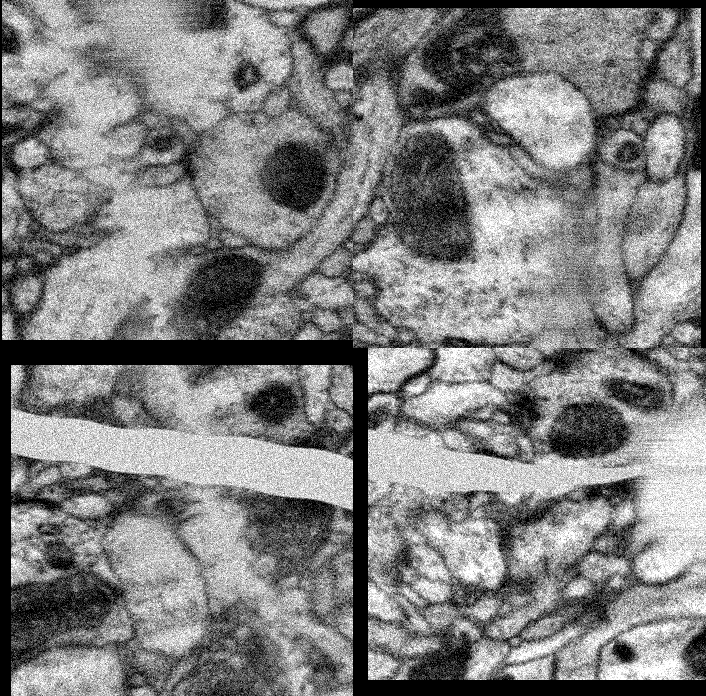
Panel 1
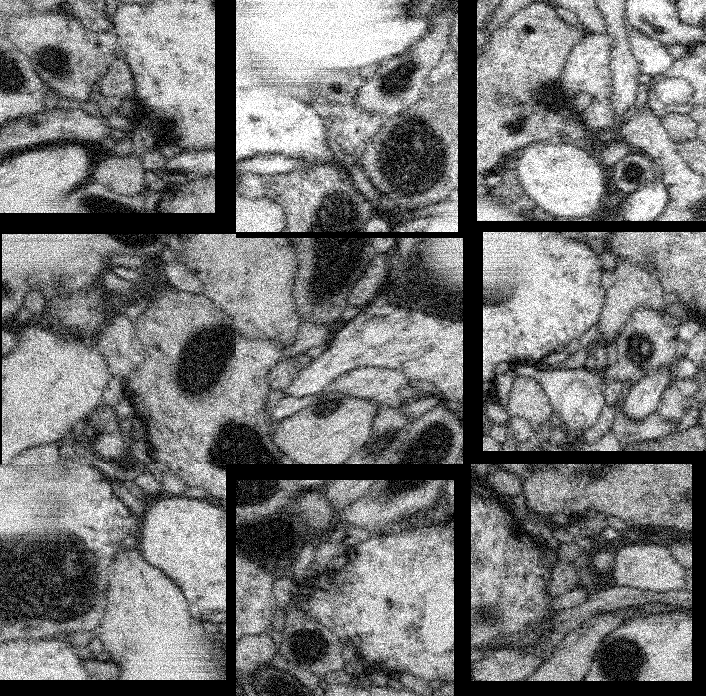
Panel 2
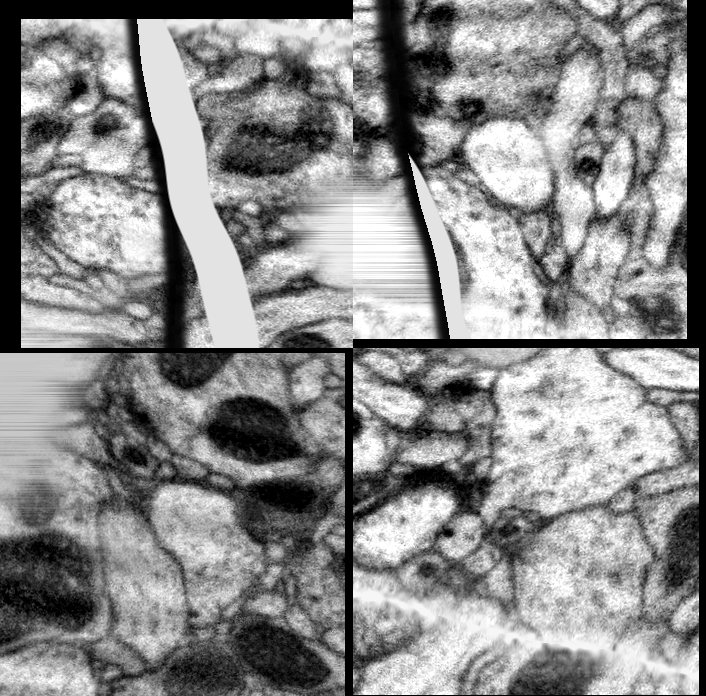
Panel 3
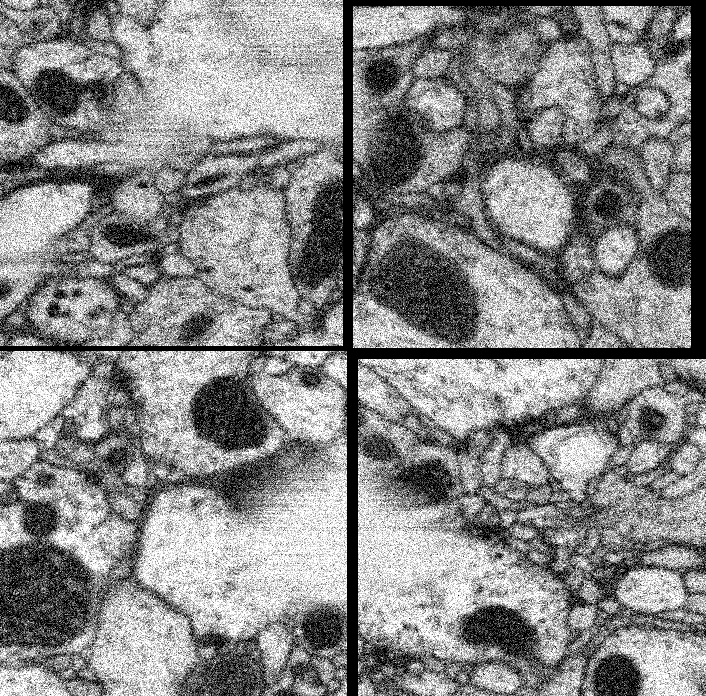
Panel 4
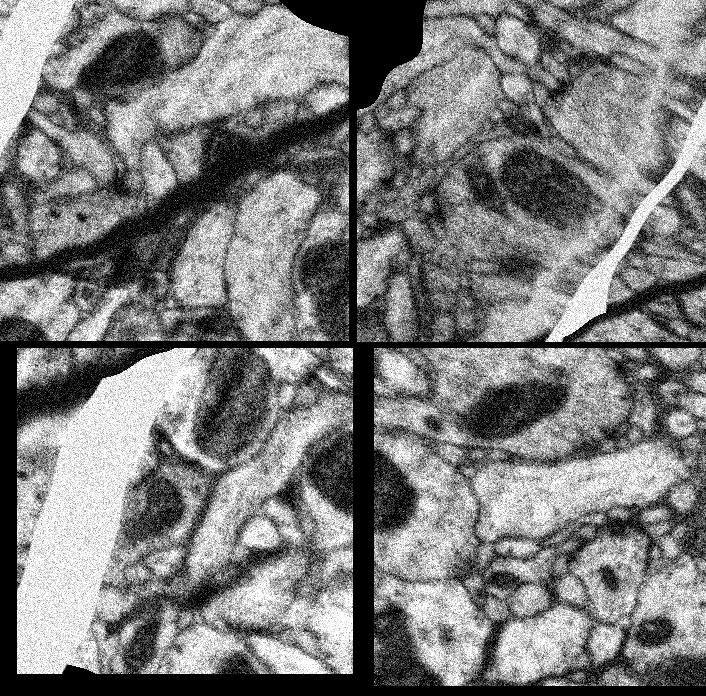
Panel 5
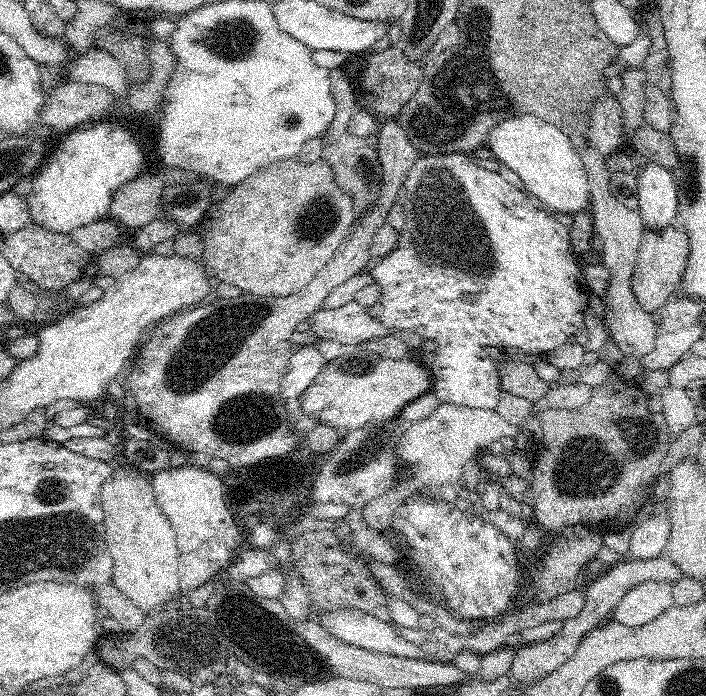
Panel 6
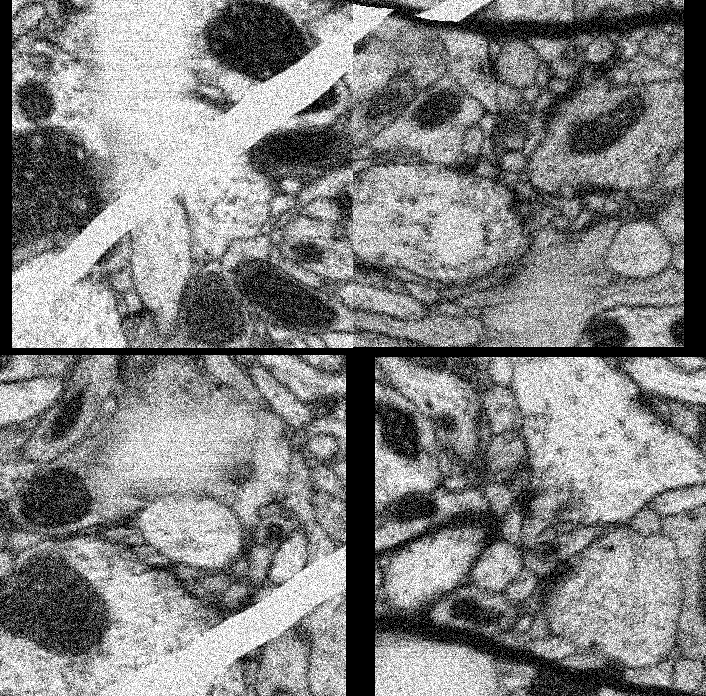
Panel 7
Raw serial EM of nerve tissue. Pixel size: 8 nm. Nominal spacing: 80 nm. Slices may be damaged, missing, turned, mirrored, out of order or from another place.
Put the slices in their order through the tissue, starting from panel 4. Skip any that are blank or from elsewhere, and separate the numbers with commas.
4, 2, 7, 3, 6, 1, 5

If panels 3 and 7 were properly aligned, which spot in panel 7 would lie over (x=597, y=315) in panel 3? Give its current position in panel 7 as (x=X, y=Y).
(x=622, y=7)

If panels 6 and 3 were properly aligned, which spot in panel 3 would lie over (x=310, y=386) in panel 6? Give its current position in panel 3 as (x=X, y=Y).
(x=315, y=409)

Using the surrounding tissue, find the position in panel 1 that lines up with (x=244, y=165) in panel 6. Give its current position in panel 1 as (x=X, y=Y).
(x=210, y=121)

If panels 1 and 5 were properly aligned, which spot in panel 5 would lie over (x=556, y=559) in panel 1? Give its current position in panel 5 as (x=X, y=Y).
(x=601, y=107)

